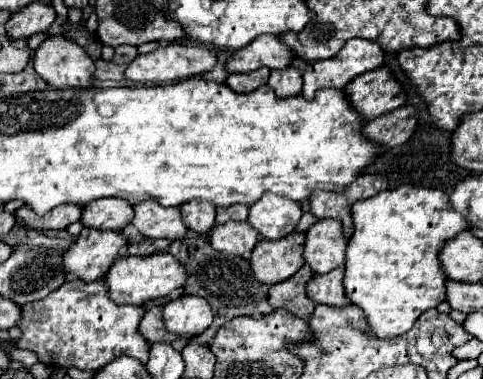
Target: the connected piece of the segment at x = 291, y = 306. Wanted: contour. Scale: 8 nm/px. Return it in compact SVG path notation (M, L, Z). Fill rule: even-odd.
M303 265L291 279L273 285L267 301L273 309L287 309L299 319L311 319L315 303L307 297L307 283L313 275L313 269L309 265Z

